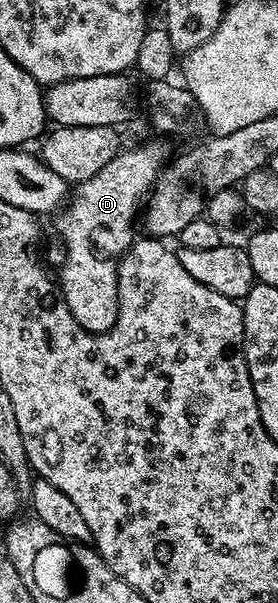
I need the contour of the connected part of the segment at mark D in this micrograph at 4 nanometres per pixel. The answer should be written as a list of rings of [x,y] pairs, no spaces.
[[[160,142],[138,145],[135,149],[123,148],[114,156],[112,163],[100,167],[92,179],[75,184],[68,197],[68,204],[57,214],[58,237],[66,248],[66,262],[62,265],[56,281],[62,284],[60,296],[66,300],[70,313],[80,323],[83,331],[92,334],[107,333],[118,318],[118,263],[122,254],[134,244],[134,220],[139,220],[144,202],[151,196],[158,182],[158,175],[167,164],[166,149]]]

